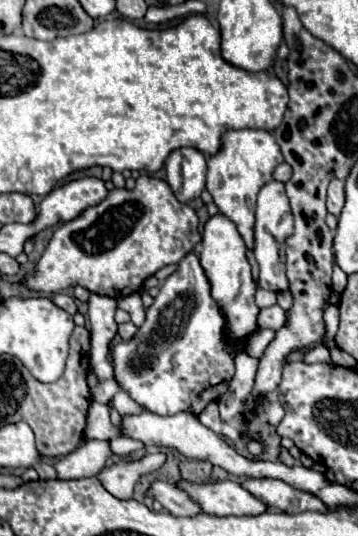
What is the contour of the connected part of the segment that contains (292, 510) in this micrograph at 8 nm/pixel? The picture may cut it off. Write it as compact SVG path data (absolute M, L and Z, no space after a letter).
M247 478L241 486L249 490L265 506L279 508L287 514L299 514L305 510L315 510L321 514L327 512L327 506L321 504L321 500L317 500L313 494L301 492L297 488L289 488L289 484L281 484L281 480Z

